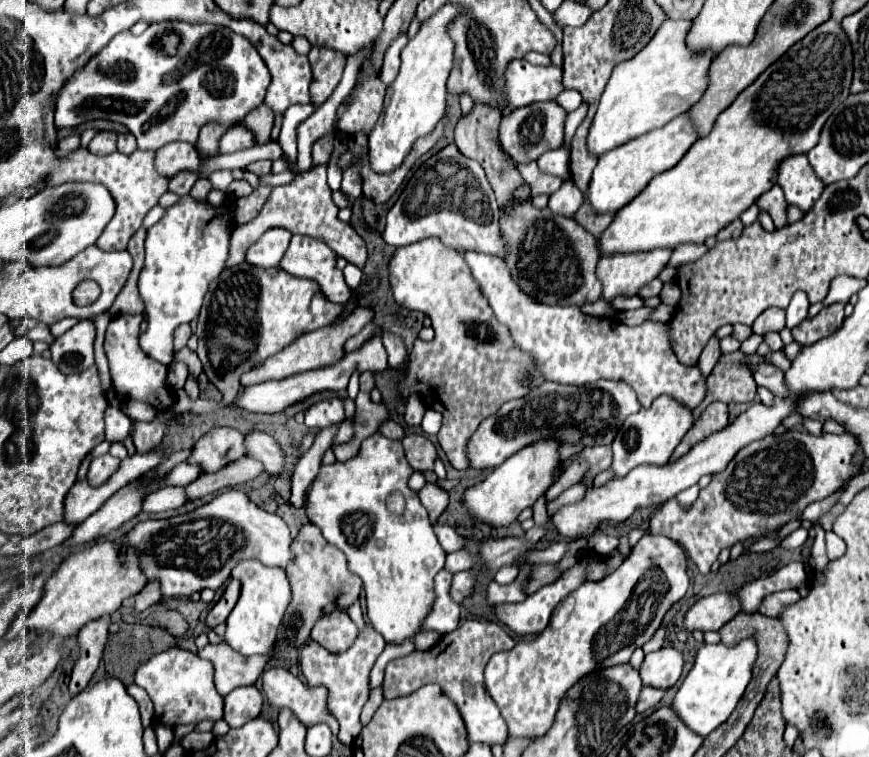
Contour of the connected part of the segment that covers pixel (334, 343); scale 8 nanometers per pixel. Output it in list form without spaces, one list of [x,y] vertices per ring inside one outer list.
[[[357,306],[357,310],[347,316],[343,322],[335,324],[335,326],[325,326],[325,328],[319,328],[319,332],[309,332],[307,336],[299,336],[299,340],[295,340],[295,344],[287,346],[285,350],[281,350],[279,354],[263,360],[259,366],[251,368],[249,372],[245,372],[241,376],[241,386],[253,386],[253,384],[261,384],[261,382],[269,382],[269,380],[283,380],[283,378],[289,378],[293,374],[299,374],[299,372],[307,372],[307,370],[317,370],[317,368],[325,368],[325,366],[331,366],[335,362],[339,362],[343,356],[345,356],[345,342],[355,336],[357,332],[361,332],[373,318],[373,310],[371,308],[363,308],[363,306]]]

